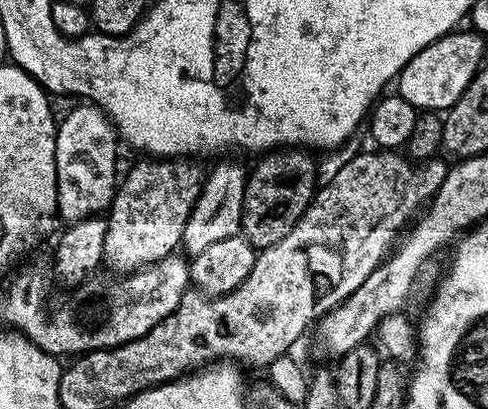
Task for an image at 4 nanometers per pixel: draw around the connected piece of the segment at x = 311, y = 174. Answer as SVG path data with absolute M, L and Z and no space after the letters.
M287 146L265 153L259 159L262 161L249 169L240 232L255 250L280 242L280 238L300 222L304 210L313 200L318 188L318 165L315 157L310 156L313 155L301 146Z

